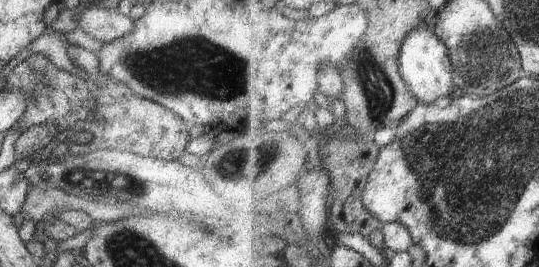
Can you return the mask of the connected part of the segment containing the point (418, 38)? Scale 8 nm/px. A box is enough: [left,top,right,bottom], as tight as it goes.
[400,25,455,104]

